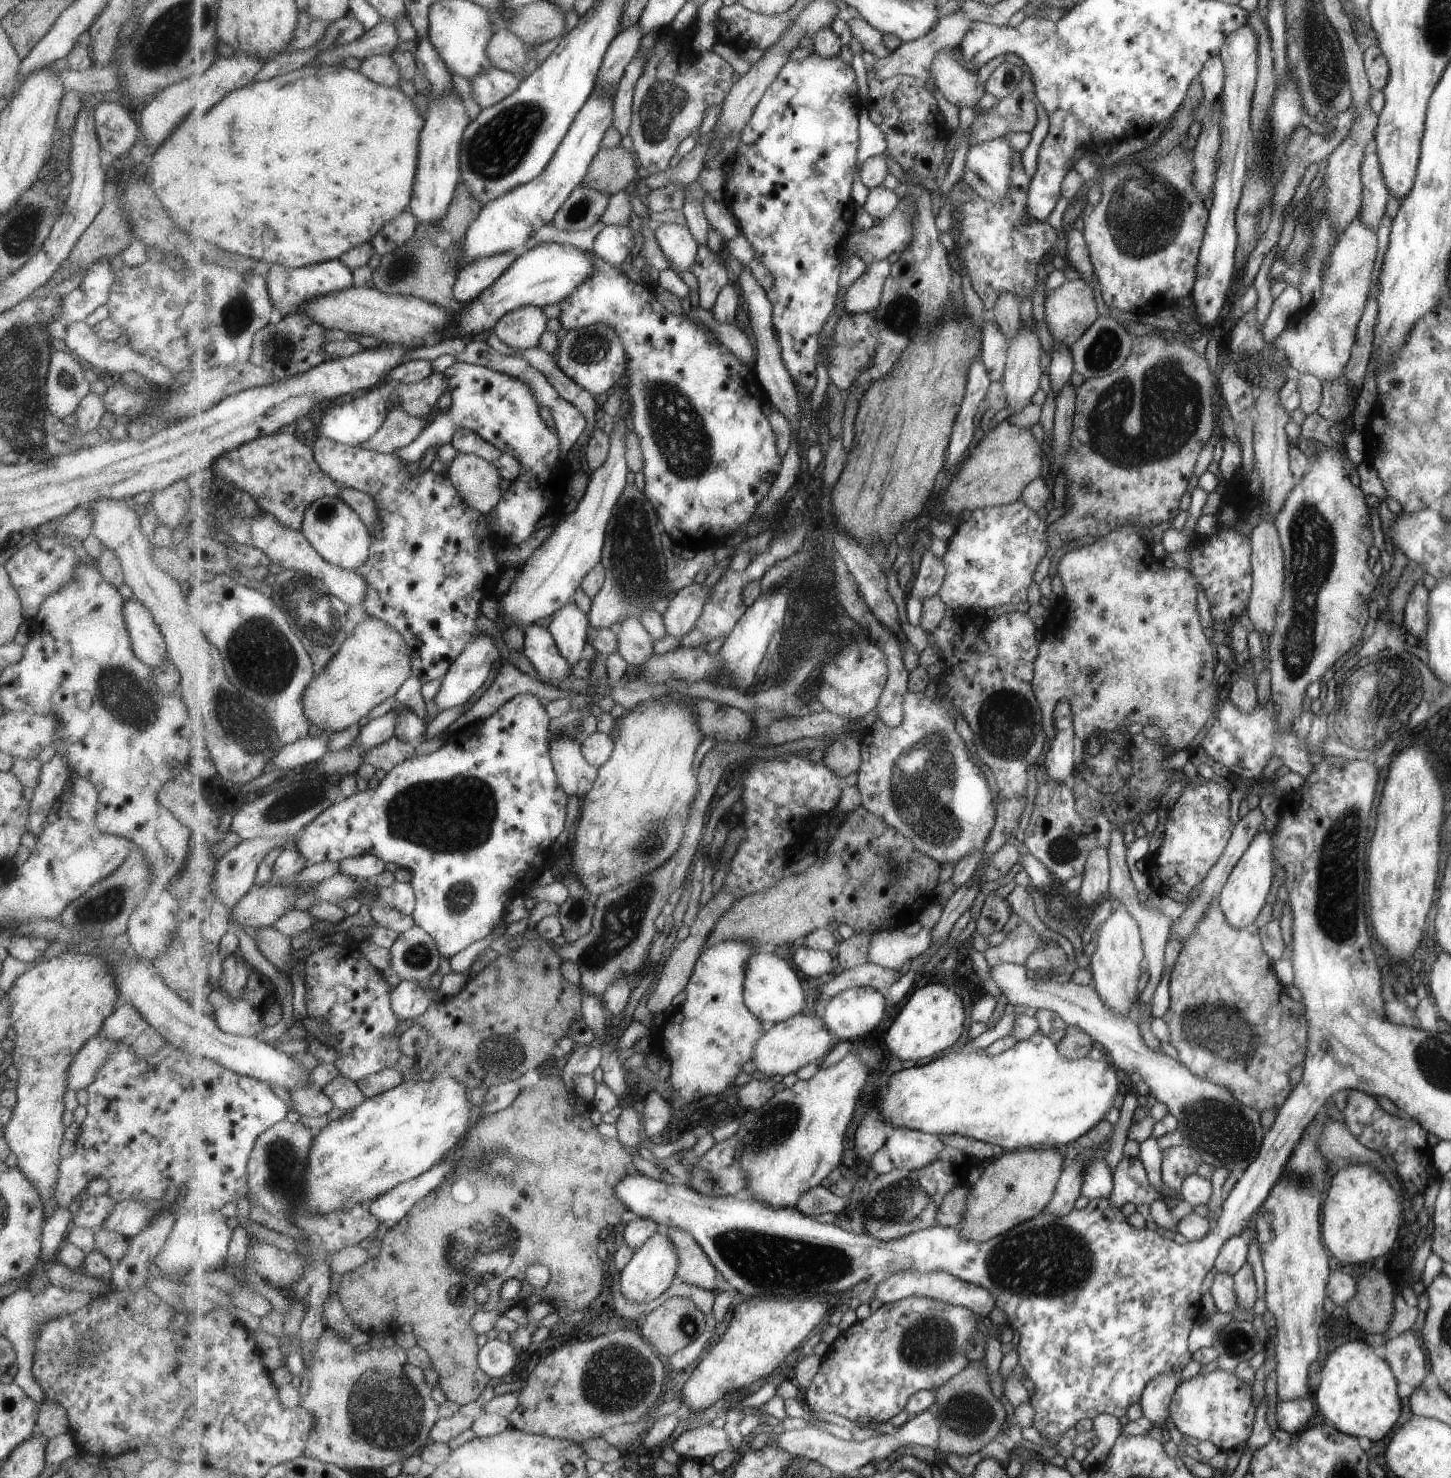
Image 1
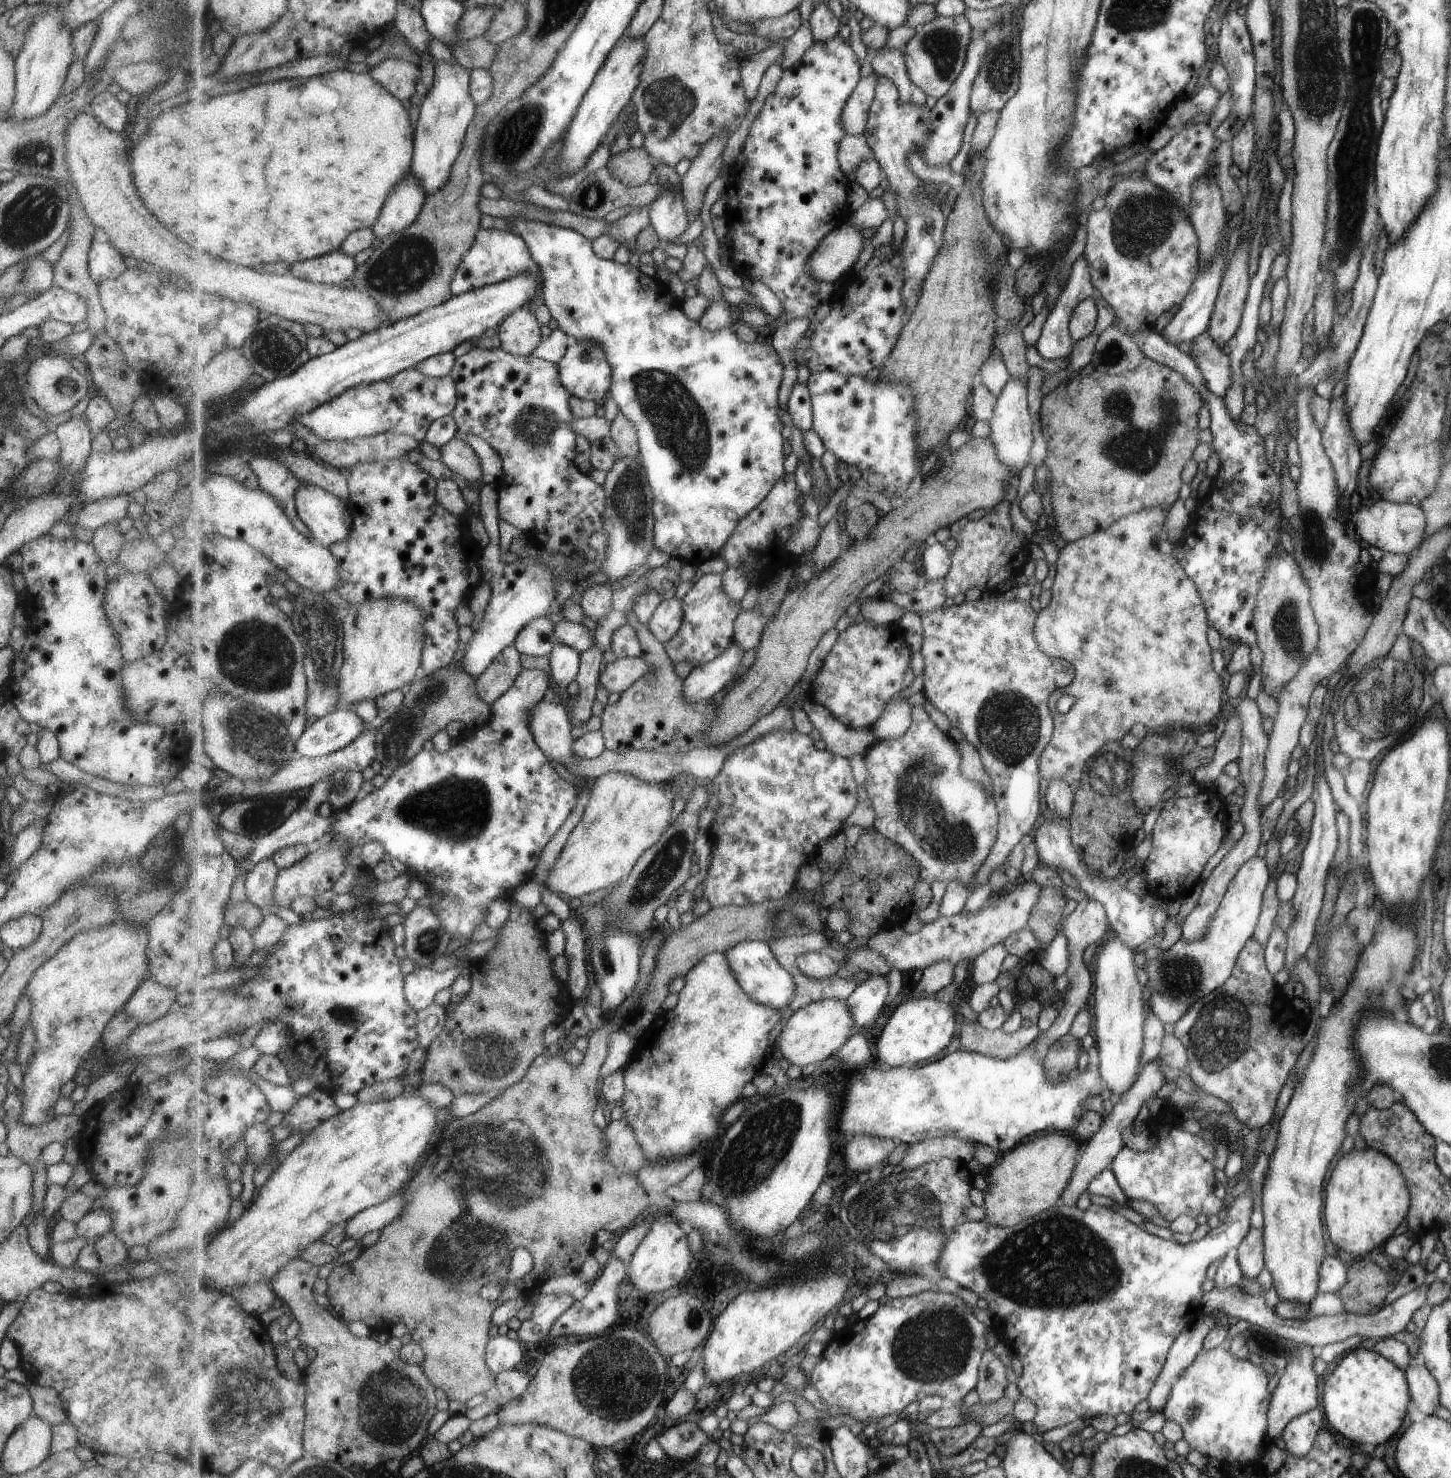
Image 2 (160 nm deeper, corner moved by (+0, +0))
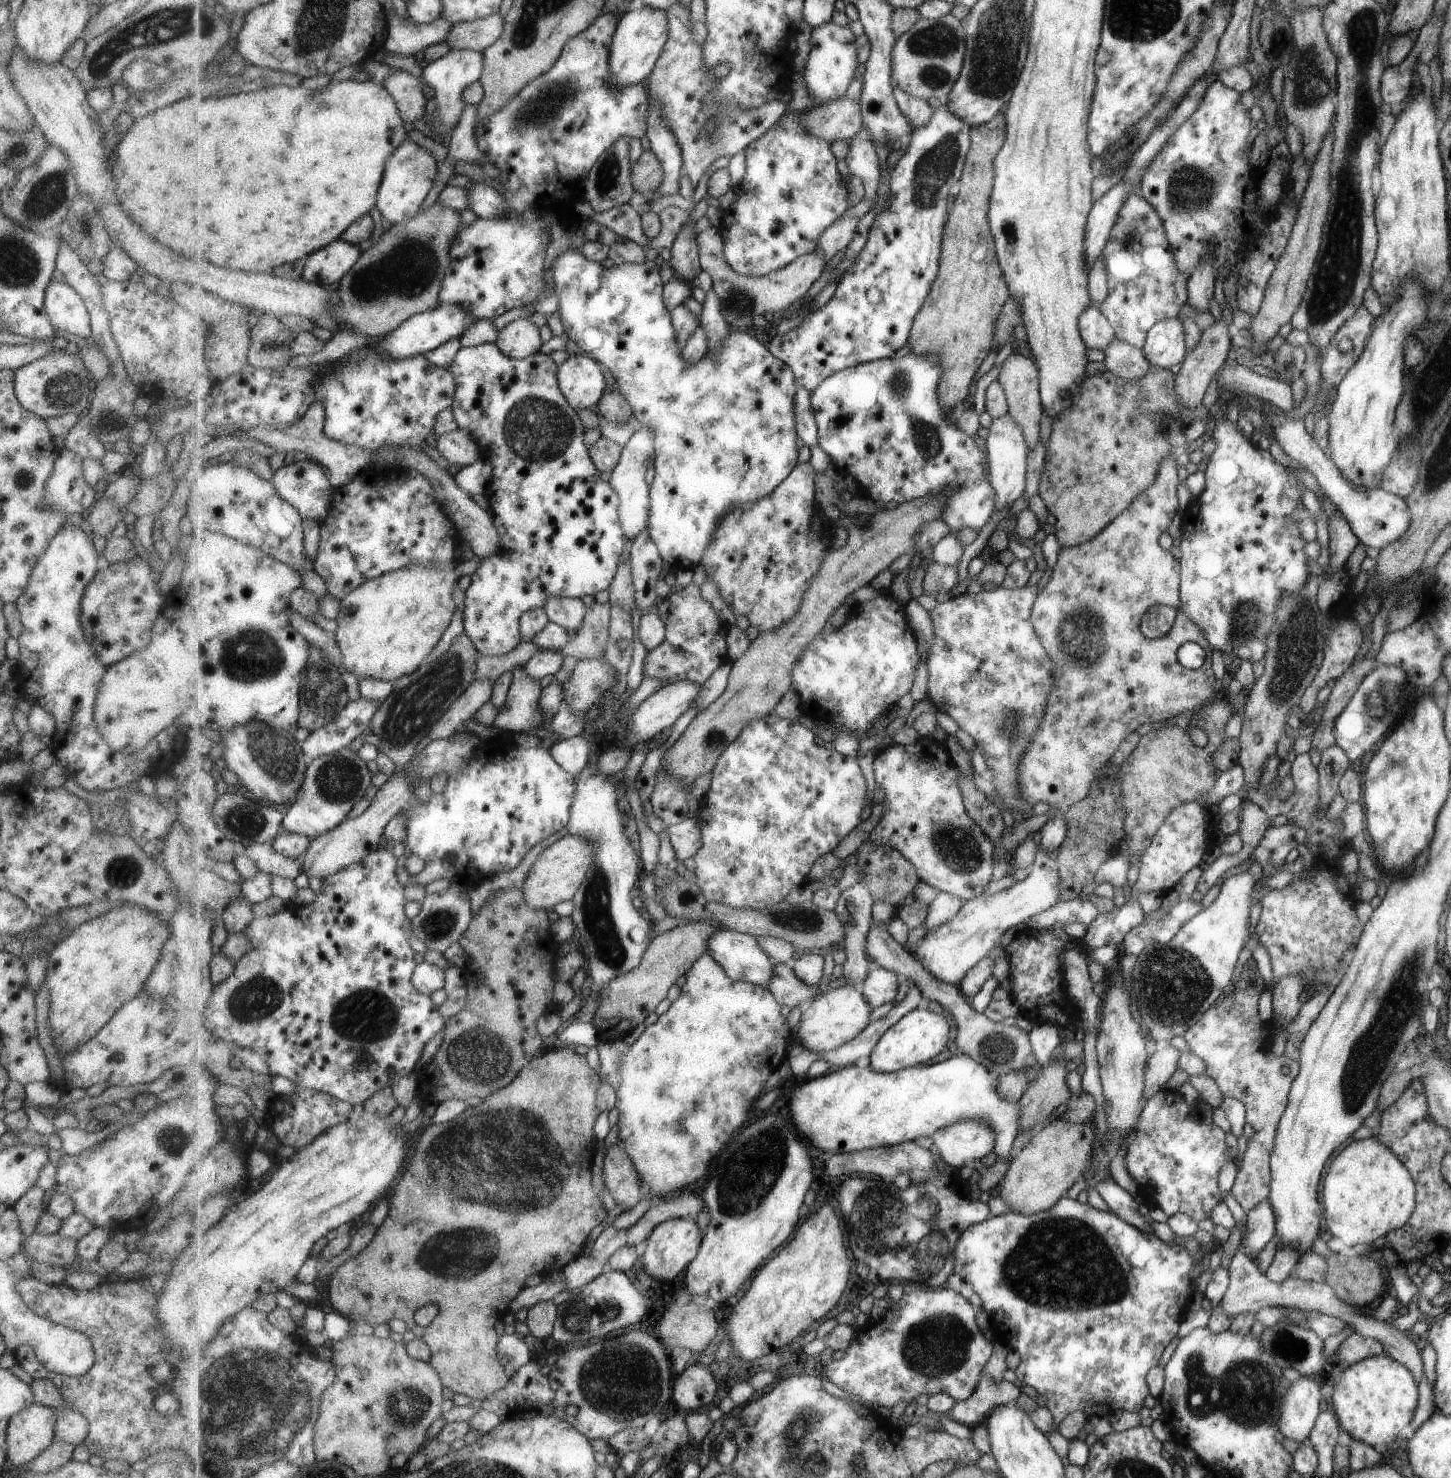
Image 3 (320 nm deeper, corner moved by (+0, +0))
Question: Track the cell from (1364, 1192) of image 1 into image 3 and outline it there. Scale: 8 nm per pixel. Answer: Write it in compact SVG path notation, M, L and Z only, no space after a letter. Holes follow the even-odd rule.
M1377 1136L1356 1140L1342 1147L1324 1178L1322 1194L1325 1201L1325 1228L1332 1236L1340 1238L1345 1246L1369 1244L1379 1236L1399 1229L1408 1221L1414 1209L1414 1180L1393 1150L1377 1140Z

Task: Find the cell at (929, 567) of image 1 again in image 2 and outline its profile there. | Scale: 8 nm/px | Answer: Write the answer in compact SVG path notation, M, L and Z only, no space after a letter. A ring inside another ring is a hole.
M939 542L925 548L922 560L922 578L917 588L923 588L929 581L946 577L953 564L952 552L947 550L945 544Z

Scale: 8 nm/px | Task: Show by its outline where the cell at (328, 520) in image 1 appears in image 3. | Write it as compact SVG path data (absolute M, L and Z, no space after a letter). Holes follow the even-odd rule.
M307 458L304 461L293 461L277 469L272 476L273 484L277 487L279 494L293 503L305 518L312 518L318 524L324 522L329 511L334 508L334 488L330 481L327 468L321 463Z

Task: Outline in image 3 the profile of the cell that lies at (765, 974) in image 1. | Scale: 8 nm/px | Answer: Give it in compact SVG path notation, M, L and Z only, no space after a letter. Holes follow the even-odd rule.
M723 928L711 935L707 946L733 980L768 988L776 966L753 935Z

